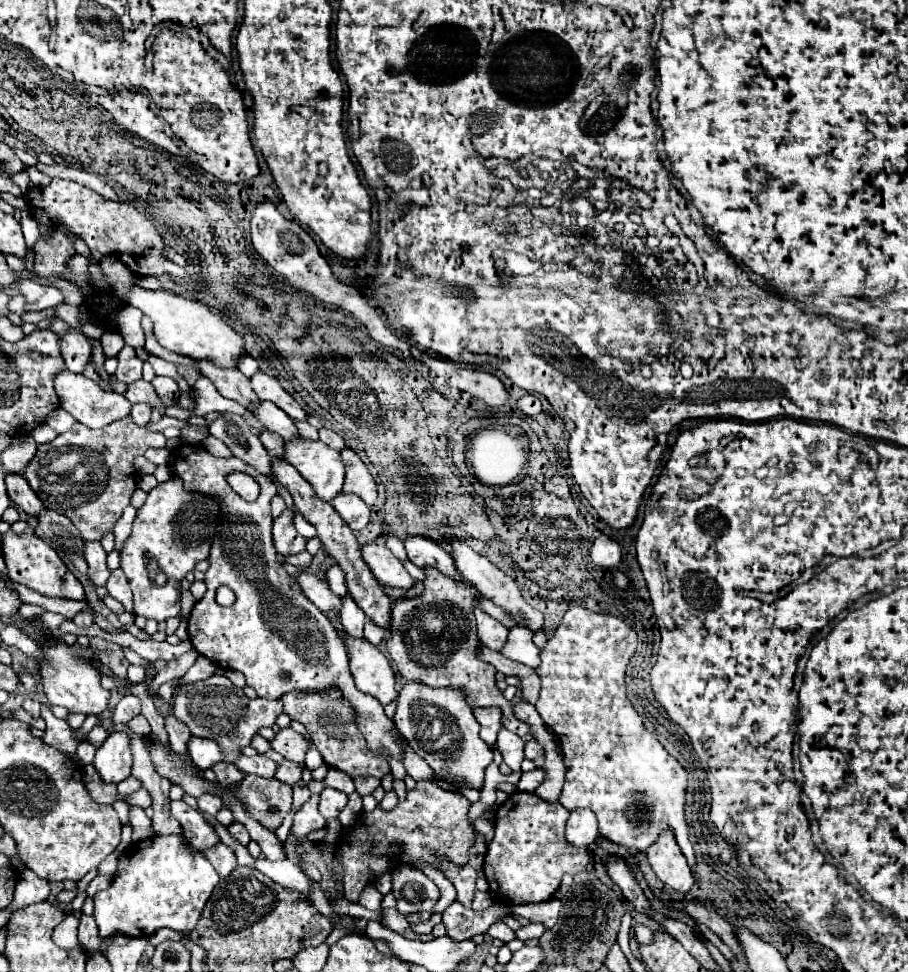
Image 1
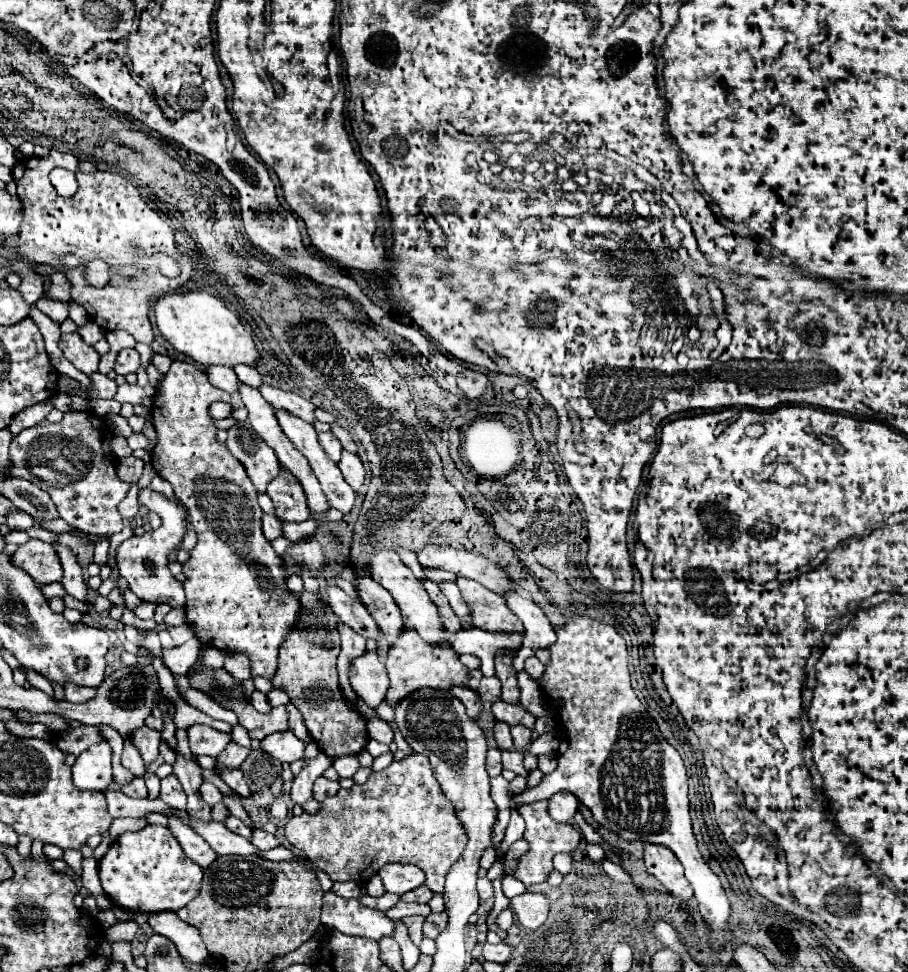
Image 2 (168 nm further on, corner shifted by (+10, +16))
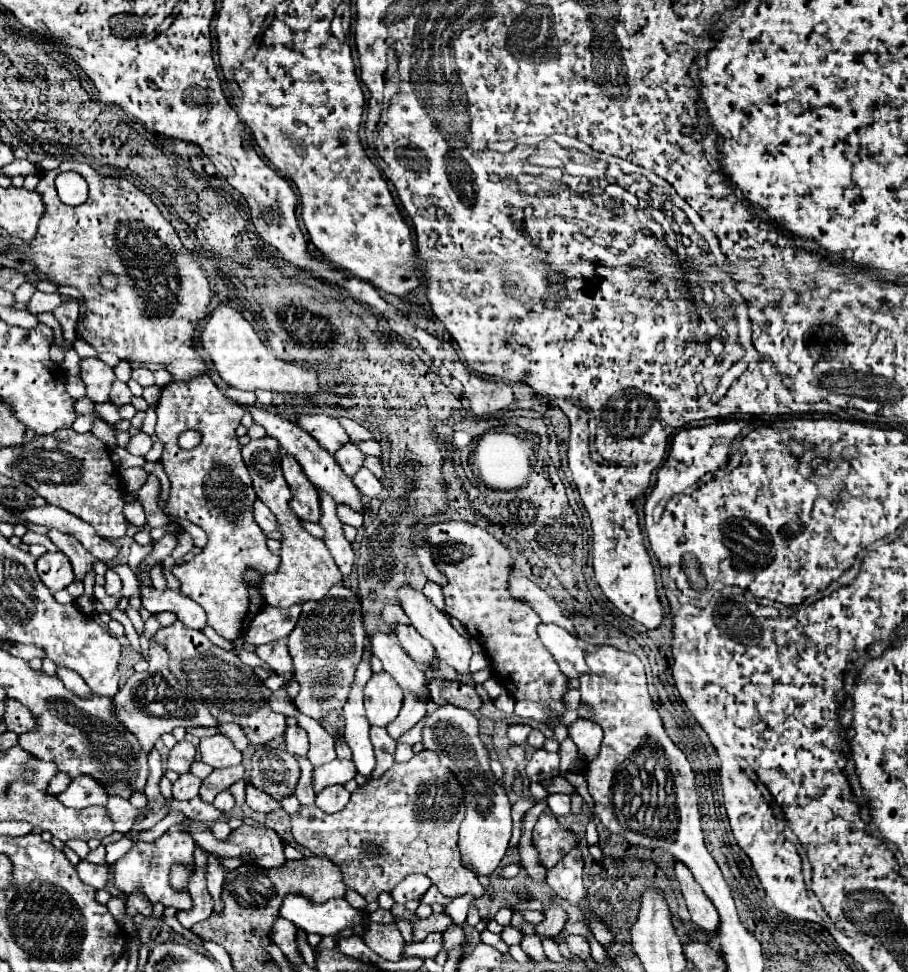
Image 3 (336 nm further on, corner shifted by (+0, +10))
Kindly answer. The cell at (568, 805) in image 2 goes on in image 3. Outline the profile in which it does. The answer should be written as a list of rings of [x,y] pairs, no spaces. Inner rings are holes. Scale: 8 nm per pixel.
[[[550,794],[546,802],[548,802],[548,808],[550,808],[554,814],[566,816],[566,814],[570,812],[570,796],[568,796],[568,794]]]

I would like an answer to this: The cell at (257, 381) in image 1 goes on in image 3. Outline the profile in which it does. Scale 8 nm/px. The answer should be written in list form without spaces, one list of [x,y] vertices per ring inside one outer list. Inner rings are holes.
[[[302,414],[296,418],[296,424],[302,426],[312,438],[316,438],[318,444],[330,454],[334,454],[338,448],[342,448],[348,442],[348,434],[344,432],[344,428],[336,418],[324,414],[316,414],[316,416]]]

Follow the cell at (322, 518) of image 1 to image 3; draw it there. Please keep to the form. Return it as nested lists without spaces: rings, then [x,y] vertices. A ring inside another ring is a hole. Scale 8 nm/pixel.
[[[396,626],[396,638],[400,642],[400,646],[406,650],[406,654],[418,662],[418,664],[426,664],[432,666],[436,664],[436,656],[434,656],[434,648],[430,646],[430,642],[426,642],[426,638],[422,638],[422,634],[418,634],[416,628],[412,626]]]

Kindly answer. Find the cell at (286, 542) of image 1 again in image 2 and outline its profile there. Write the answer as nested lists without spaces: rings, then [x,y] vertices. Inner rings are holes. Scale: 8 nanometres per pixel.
[[[282,470],[280,476],[270,482],[266,492],[274,502],[276,518],[280,522],[284,522],[284,524],[286,522],[304,522],[310,518],[304,490],[288,470]]]

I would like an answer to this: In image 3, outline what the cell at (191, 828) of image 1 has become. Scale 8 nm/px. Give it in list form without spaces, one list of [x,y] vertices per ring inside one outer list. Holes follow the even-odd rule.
[[[184,774],[174,782],[172,788],[172,796],[174,800],[192,800],[198,796],[198,788],[200,788],[200,778],[192,776],[192,774]]]

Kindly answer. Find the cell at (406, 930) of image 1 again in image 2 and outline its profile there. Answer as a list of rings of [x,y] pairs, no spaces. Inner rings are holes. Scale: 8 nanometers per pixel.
[[[406,916],[406,918],[402,918],[402,922],[406,924],[412,942],[414,942],[416,946],[420,946],[420,942],[422,942],[422,924],[424,924],[424,916]]]

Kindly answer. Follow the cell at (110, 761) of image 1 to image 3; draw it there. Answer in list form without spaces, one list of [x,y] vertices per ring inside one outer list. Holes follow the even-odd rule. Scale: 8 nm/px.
[[[78,776],[70,782],[70,786],[56,796],[68,808],[86,808],[86,806],[106,806],[108,796],[106,790],[88,776]]]

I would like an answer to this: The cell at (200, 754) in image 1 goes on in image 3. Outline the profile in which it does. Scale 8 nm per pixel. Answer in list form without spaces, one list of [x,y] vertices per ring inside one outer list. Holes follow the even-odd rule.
[[[222,734],[202,738],[200,752],[202,752],[202,762],[212,768],[228,768],[228,766],[238,766],[242,762],[242,754]]]

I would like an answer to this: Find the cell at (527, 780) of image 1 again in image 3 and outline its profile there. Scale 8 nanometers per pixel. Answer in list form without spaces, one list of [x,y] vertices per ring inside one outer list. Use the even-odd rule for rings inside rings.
[[[544,748],[536,750],[534,756],[526,762],[526,776],[532,782],[542,782],[560,774],[560,756],[550,754]]]

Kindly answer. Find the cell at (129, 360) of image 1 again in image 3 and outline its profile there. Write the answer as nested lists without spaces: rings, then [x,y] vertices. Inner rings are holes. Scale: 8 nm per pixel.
[[[138,366],[132,370],[132,378],[140,384],[140,386],[154,386],[154,374],[144,368],[144,366]]]

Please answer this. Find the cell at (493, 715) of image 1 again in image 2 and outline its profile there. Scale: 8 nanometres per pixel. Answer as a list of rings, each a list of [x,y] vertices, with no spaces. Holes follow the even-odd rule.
[[[454,686],[454,688],[450,688],[450,694],[452,694],[452,696],[456,696],[456,698],[466,706],[466,712],[468,712],[468,716],[470,716],[470,718],[478,718],[478,716],[480,716],[480,712],[484,710],[482,700],[480,700],[480,696],[478,696],[478,692],[474,692],[474,690],[470,690],[470,688]]]

